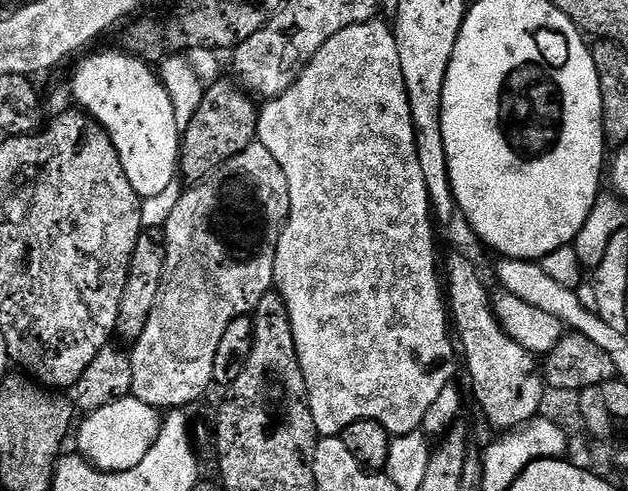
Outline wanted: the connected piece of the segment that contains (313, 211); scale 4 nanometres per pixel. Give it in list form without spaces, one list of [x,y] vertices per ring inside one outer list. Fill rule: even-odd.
[[[366,21],[337,31],[337,35],[333,35],[333,39],[329,39],[325,47],[317,51],[317,55],[313,55],[293,87],[289,87],[289,91],[281,96],[268,100],[259,111],[258,144],[264,145],[269,155],[273,155],[277,163],[281,163],[281,171],[285,171],[285,179],[289,183],[291,204],[287,223],[275,248],[274,288],[289,311],[295,350],[299,356],[301,371],[305,375],[309,407],[313,411],[313,423],[320,438],[340,436],[345,427],[358,421],[376,421],[386,427],[392,438],[405,437],[407,433],[422,426],[429,407],[433,407],[433,402],[437,395],[441,395],[443,388],[452,384],[454,377],[451,376],[455,373],[457,345],[449,328],[449,309],[445,304],[445,289],[441,284],[441,265],[440,262],[439,265],[435,262],[436,230],[433,228],[431,200],[425,187],[425,175],[421,171],[421,162],[417,159],[415,124],[409,107],[405,75],[401,71],[401,55],[397,55],[392,26],[382,25],[381,21]]]

